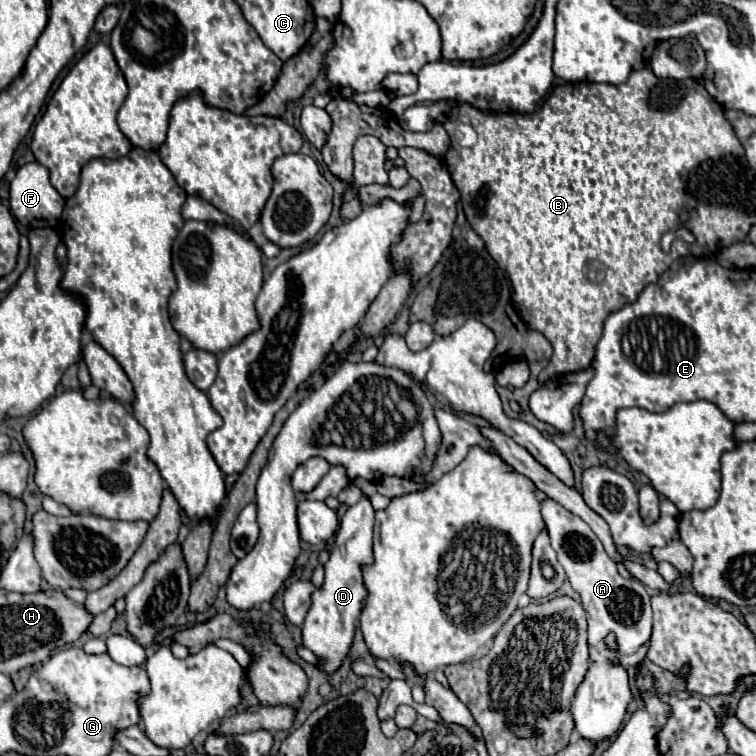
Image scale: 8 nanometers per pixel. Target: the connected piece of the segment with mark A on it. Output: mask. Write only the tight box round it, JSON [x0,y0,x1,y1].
[542,497,652,659]

